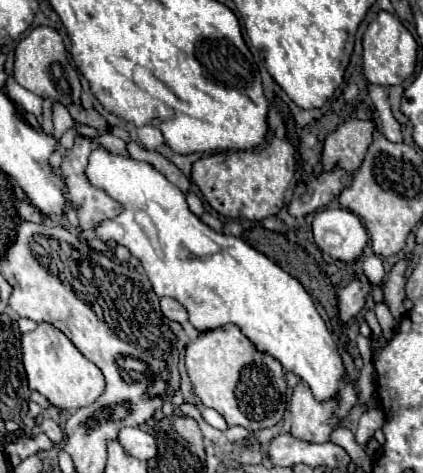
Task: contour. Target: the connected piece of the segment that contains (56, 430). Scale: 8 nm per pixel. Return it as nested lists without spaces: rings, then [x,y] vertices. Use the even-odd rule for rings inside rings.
[[[42,420],[42,422],[38,422],[32,428],[32,436],[38,436],[38,434],[46,434],[56,444],[64,440],[64,432],[62,432],[62,428],[54,420]]]

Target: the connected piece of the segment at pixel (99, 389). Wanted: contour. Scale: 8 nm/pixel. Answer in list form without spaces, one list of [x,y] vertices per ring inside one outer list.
[[[38,324],[34,332],[22,336],[22,362],[28,376],[30,390],[40,392],[58,410],[78,410],[90,406],[104,392],[102,372],[86,360],[80,350],[52,324]]]

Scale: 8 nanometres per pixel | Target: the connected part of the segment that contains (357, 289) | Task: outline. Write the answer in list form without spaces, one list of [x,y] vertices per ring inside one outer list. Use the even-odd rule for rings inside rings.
[[[354,280],[352,284],[348,284],[338,292],[338,316],[344,326],[348,326],[348,322],[364,308],[368,290],[370,290],[370,284]]]

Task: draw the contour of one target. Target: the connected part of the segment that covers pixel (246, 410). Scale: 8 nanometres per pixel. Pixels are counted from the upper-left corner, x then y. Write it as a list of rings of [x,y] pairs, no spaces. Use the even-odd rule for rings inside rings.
[[[234,324],[218,328],[218,330],[202,332],[198,336],[198,340],[186,348],[186,370],[188,370],[190,382],[192,382],[194,394],[200,398],[200,402],[204,406],[220,412],[224,416],[224,420],[228,422],[228,426],[244,426],[252,432],[258,432],[258,430],[274,426],[280,420],[276,416],[276,412],[284,412],[284,408],[286,408],[284,368],[272,356],[258,352],[256,346]]]

